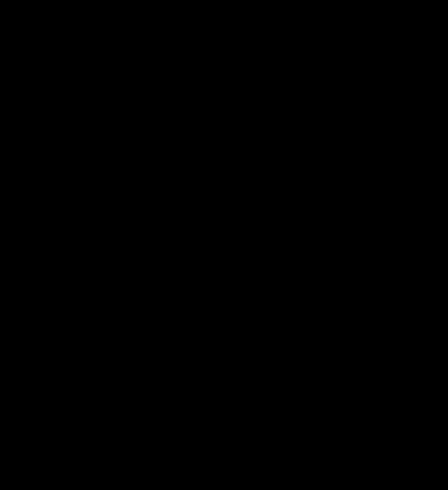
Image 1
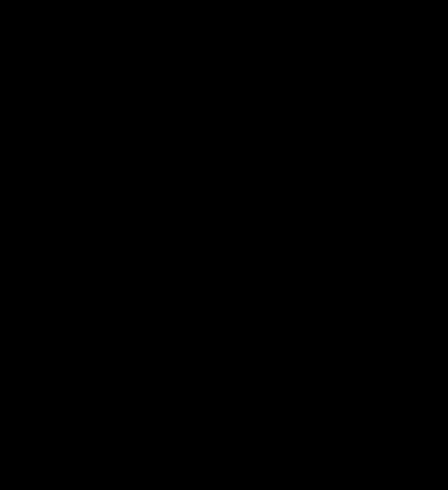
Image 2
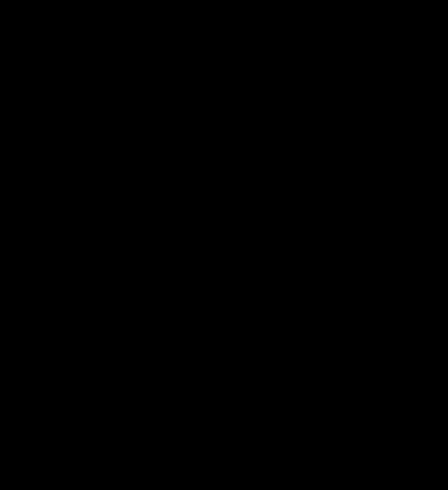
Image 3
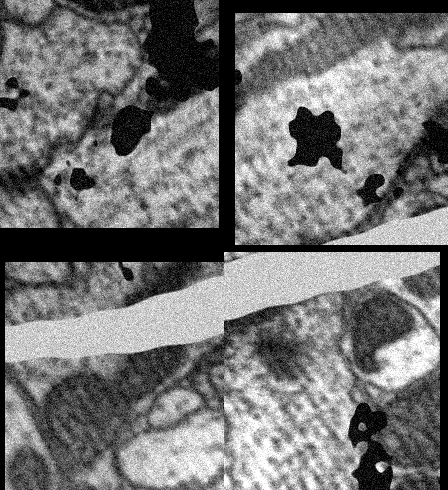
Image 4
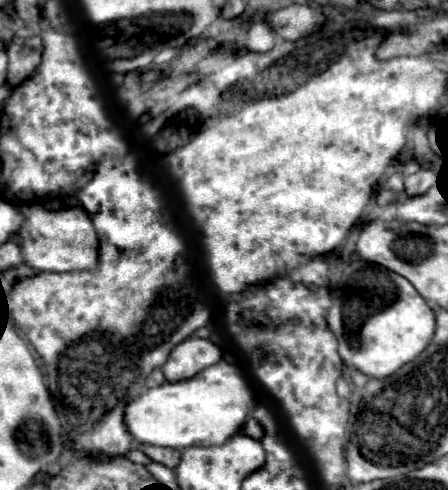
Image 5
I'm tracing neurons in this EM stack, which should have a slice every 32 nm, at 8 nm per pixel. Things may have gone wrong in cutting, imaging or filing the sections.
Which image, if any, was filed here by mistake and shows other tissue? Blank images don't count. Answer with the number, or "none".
none

